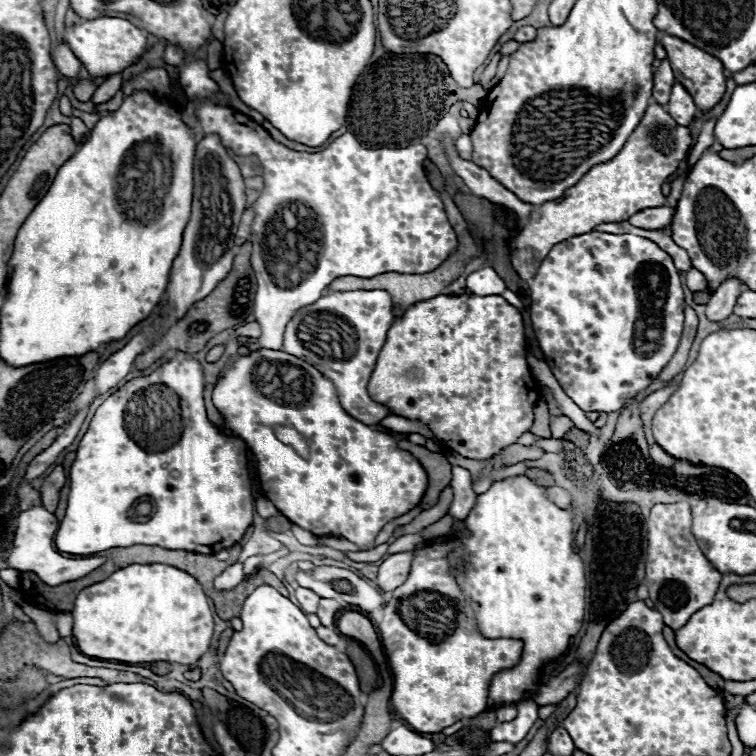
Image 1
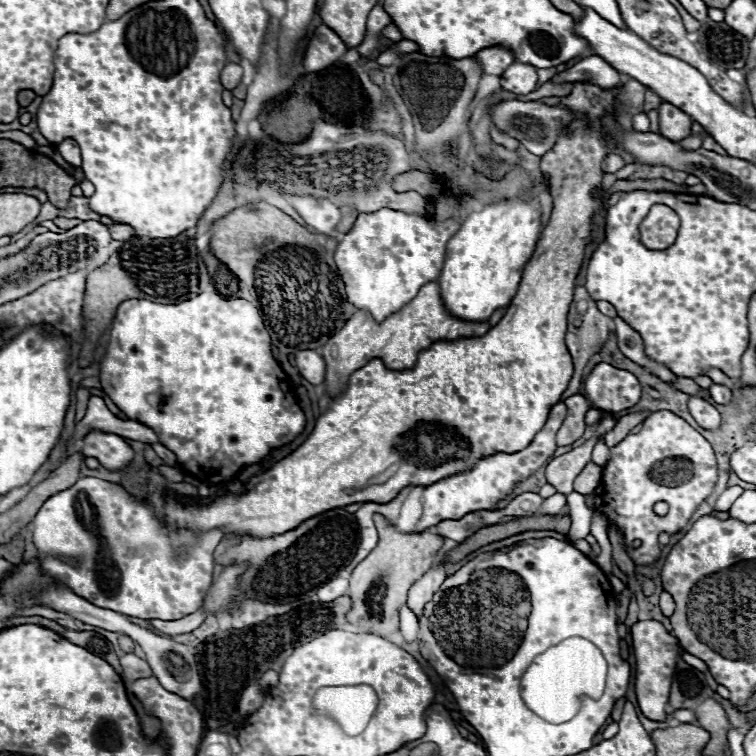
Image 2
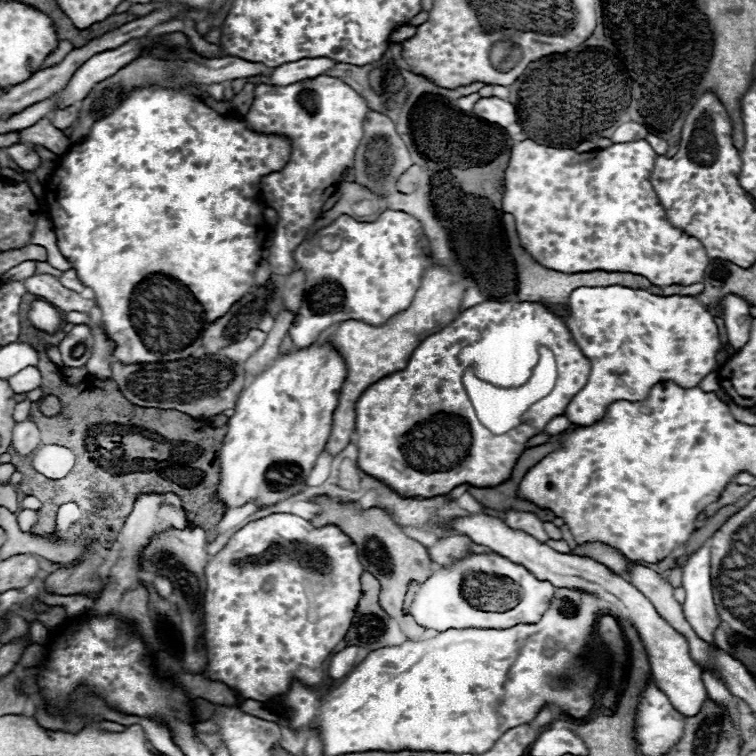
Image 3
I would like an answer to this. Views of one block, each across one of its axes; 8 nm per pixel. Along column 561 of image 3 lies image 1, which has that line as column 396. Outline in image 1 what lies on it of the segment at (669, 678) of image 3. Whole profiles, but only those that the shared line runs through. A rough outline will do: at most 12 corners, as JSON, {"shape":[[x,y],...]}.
{"shape":[[416,550],[388,556],[376,584],[390,592],[408,578]]}

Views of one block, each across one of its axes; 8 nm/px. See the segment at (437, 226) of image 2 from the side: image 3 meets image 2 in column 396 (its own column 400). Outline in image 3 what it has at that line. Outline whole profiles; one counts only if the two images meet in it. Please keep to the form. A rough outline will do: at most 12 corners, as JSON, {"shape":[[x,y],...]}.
{"shape":[[384,210],[306,238],[288,330],[310,346],[336,322],[384,324],[432,264],[422,224]]}

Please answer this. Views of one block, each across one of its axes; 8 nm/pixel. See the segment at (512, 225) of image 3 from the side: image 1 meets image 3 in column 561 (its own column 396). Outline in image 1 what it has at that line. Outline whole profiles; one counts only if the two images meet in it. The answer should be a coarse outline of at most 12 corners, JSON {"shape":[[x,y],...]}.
{"shape":[[442,192],[458,248],[432,272],[384,272],[374,278],[340,276],[328,288],[384,288],[394,316],[442,294],[478,256],[466,220]]}

